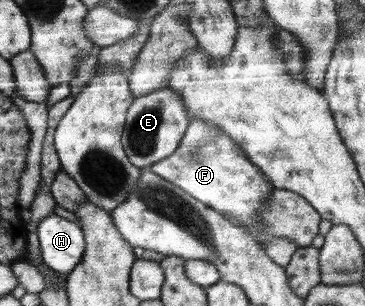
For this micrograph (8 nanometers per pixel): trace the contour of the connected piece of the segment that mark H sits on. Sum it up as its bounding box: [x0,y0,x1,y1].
[37,213,84,274]

